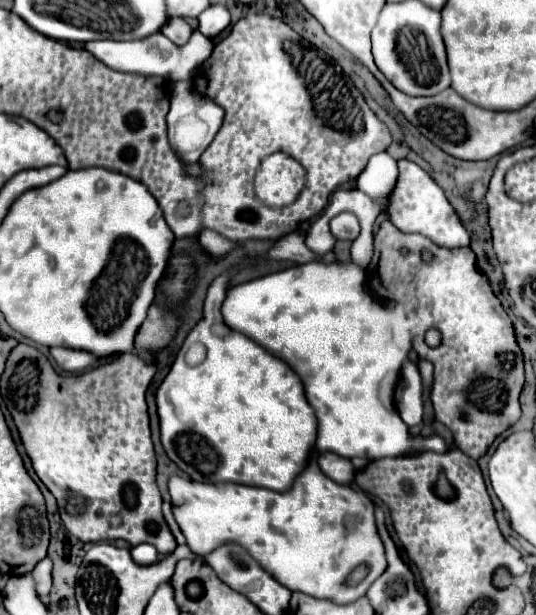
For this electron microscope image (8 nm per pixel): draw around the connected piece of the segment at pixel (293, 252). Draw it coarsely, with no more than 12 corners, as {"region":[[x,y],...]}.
{"region":[[301,232],[283,236],[269,252],[275,260],[337,262],[335,254],[317,256]]}

